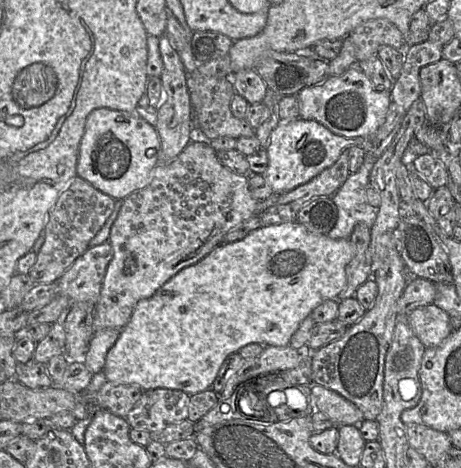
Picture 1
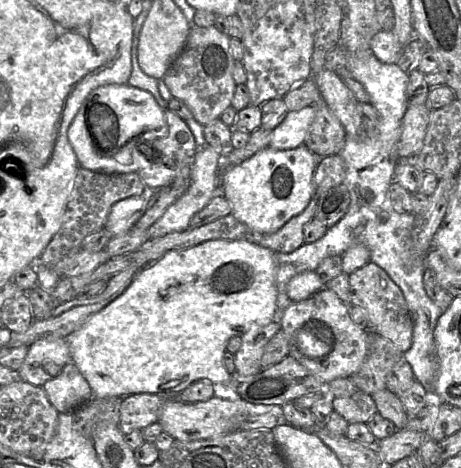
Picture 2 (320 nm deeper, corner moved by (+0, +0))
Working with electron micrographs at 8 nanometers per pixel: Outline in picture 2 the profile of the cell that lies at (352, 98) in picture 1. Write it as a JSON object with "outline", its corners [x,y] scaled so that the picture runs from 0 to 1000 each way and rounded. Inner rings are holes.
{"outline":[[[683,224],[627,239],[612,263],[590,280],[581,312],[599,321],[627,321],[657,310],[683,244]]]}

